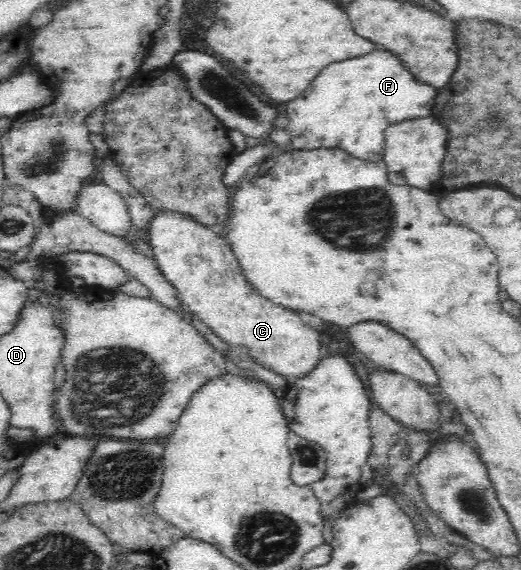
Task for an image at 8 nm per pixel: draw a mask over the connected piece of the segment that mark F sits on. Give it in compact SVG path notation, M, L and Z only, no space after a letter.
M379 48L347 61L337 61L333 65L327 65L319 71L319 75L309 83L309 87L293 99L289 105L285 105L285 113L289 125L285 127L291 149L319 149L319 147L337 147L350 156L359 157L363 161L381 161L383 159L383 131L401 121L413 120L431 115L434 105L436 89L430 85L419 83L403 64L390 52Z

